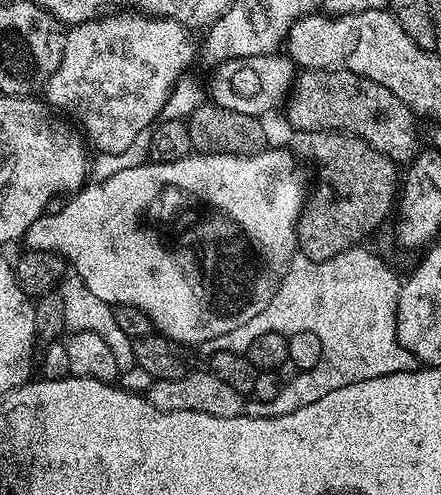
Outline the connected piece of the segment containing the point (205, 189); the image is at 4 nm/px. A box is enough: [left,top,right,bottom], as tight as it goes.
[22,146,309,348]

